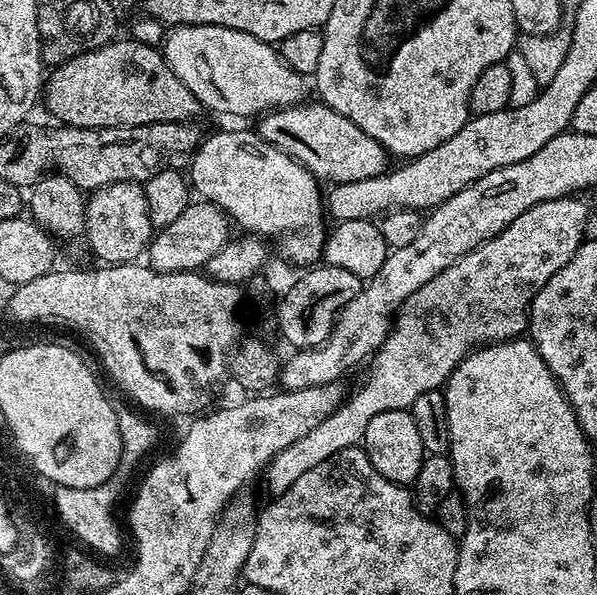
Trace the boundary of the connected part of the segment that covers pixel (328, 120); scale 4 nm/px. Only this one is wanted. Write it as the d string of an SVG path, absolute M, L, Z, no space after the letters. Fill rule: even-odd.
M318 101L311 102L268 111L260 119L262 122L259 133L262 143L287 152L287 156L303 164L307 172L311 172L322 183L327 182L325 184L367 180L386 172L385 147L367 136L363 128L351 124L347 116Z

